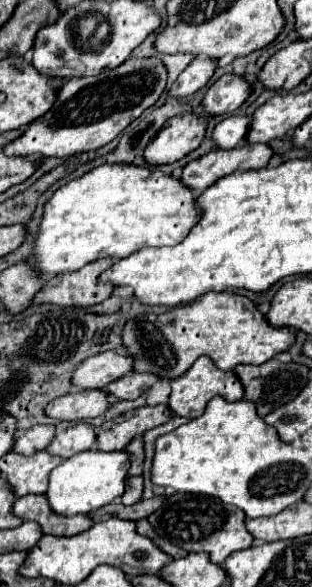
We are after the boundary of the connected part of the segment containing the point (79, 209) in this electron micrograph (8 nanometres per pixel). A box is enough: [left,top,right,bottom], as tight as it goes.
[29,165,199,279]

